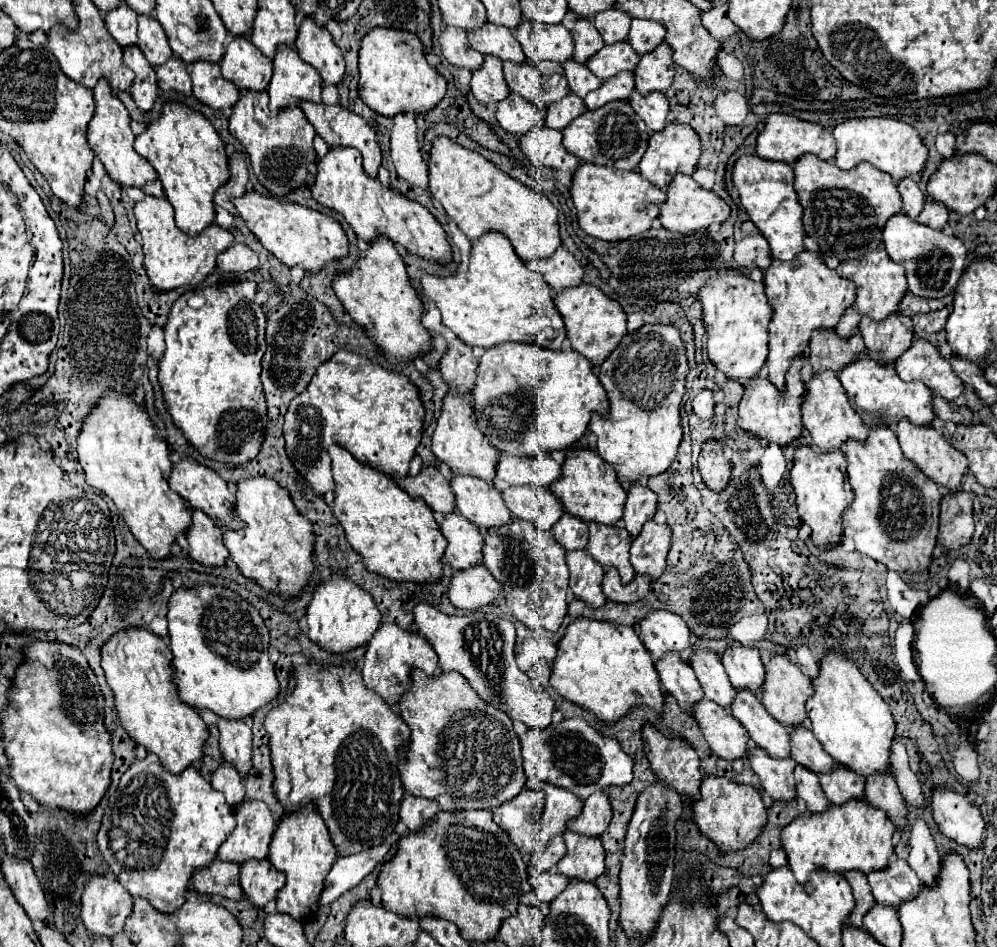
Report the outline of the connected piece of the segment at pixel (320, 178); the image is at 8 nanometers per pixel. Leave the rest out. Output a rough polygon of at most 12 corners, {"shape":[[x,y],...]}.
{"shape":[[330,148],[312,196],[356,236],[386,234],[450,262],[428,208],[370,178],[356,148]]}

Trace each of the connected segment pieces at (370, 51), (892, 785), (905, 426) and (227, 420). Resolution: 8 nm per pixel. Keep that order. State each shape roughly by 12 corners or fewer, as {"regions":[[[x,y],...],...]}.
{"regions":[[[372,28],[360,42],[362,102],[422,114],[446,94],[418,36]],[[890,772],[870,774],[864,796],[906,824],[904,798]],[[900,420],[902,452],[936,484],[960,490],[964,452],[930,424]],[[256,282],[184,292],[160,384],[208,458],[260,450]]]}

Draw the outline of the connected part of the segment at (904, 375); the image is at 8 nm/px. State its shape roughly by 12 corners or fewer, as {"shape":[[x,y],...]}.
{"shape":[[924,338],[896,358],[904,382],[954,400],[964,384]]}

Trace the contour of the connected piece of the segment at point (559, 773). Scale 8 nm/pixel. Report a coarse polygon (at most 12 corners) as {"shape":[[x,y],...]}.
{"shape":[[580,716],[520,736],[526,774],[582,800],[632,780]]}

